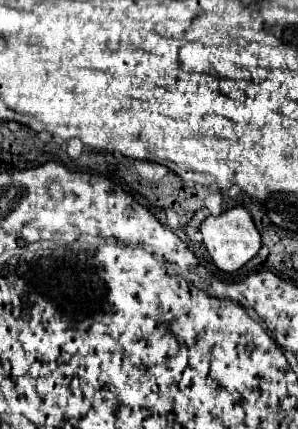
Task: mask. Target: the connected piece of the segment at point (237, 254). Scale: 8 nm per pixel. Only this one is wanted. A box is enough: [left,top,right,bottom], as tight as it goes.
[200,207,262,273]

